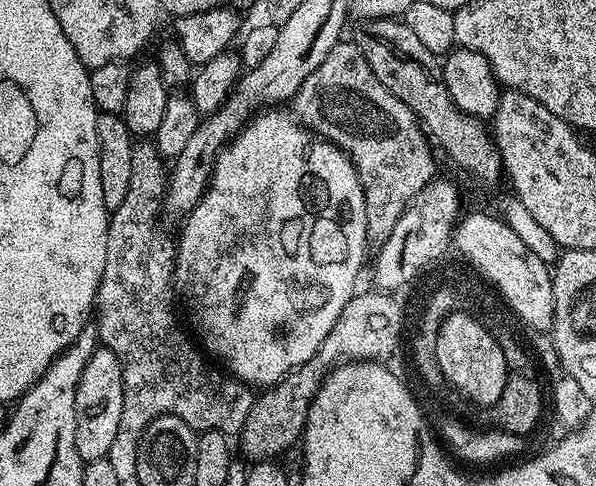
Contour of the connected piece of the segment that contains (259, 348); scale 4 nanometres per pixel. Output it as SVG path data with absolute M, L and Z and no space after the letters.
M264 109L253 114L252 118L220 148L216 155L216 164L212 166L212 178L208 180L208 188L204 190L198 205L186 216L183 223L180 243L178 239L175 244L175 290L179 298L181 295L188 302L189 309L200 318L196 327L200 330L199 342L202 347L204 342L203 350L213 360L221 359L231 378L239 379L252 389L271 387L286 373L314 357L330 329L334 329L334 321L338 321L342 309L352 300L357 290L356 282L360 279L360 270L364 267L364 250L370 246L366 225L366 201L356 166L348 160L348 155L342 148L335 147L329 139L308 130L288 109Z

